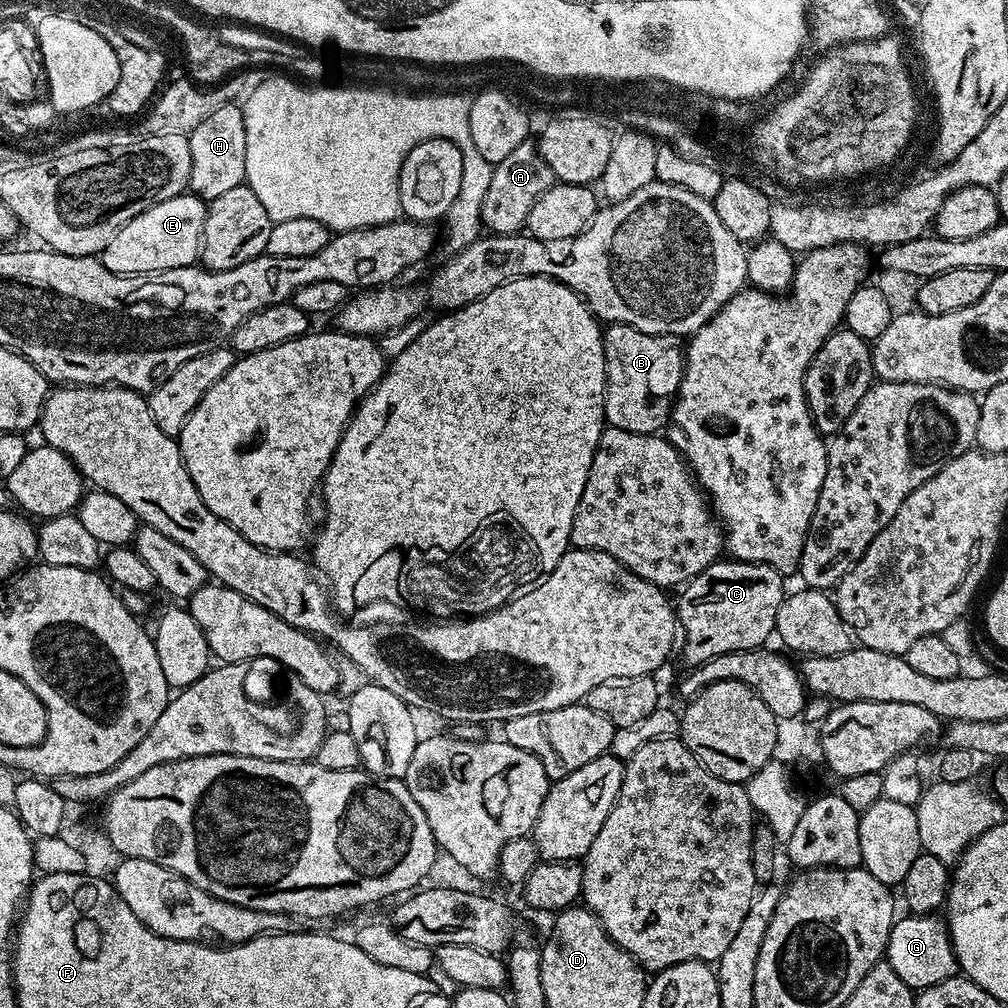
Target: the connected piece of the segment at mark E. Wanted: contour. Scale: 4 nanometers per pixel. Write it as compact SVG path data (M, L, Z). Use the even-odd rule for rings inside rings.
M192 192L180 193L128 220L111 237L100 259L117 276L189 267L199 257L206 216L207 203L202 198Z

